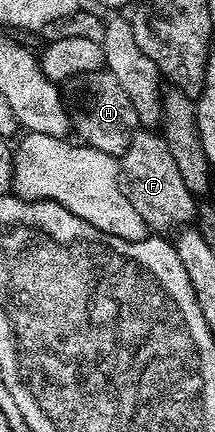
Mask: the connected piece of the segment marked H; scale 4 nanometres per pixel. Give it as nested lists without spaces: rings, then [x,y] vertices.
[[[109,70],[70,77],[64,84],[64,99],[73,131],[76,136],[78,132],[77,139],[81,143],[117,158],[125,154],[130,139],[139,131],[140,125],[136,106],[132,106],[132,98],[124,94],[124,86],[116,82],[116,78]]]

